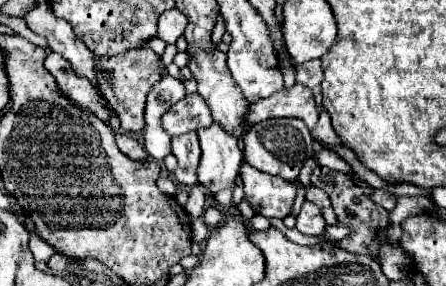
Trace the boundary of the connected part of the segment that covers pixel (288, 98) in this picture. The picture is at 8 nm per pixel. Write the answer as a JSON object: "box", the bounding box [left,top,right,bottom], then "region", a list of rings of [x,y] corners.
{"box":[250,83,318,129],"region":[[[296,83],[290,89],[276,91],[274,95],[250,105],[250,123],[260,123],[274,117],[296,117],[312,129],[318,121],[312,89]]]}

